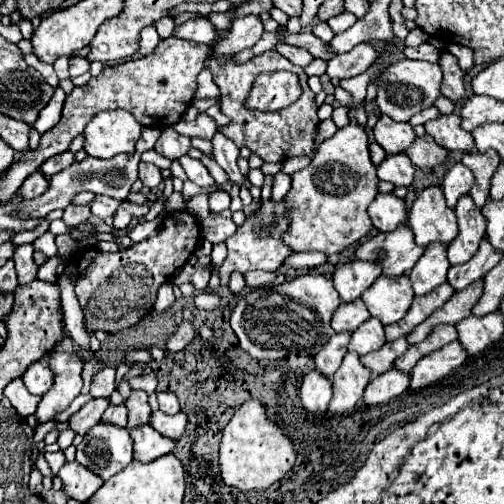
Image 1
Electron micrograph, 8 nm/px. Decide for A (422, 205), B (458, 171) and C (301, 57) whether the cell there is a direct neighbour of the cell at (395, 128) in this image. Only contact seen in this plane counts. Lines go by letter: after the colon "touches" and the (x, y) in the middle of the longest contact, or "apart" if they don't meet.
A: apart
B: apart
C: apart

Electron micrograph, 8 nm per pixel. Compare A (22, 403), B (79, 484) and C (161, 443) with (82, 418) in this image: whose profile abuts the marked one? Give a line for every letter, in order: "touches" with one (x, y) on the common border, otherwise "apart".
A: apart
B: apart
C: apart

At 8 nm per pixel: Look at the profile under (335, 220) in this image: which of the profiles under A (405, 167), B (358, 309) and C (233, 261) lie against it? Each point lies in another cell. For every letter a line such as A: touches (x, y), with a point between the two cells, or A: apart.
A: touches (377, 174)
B: apart
C: touches (284, 229)

